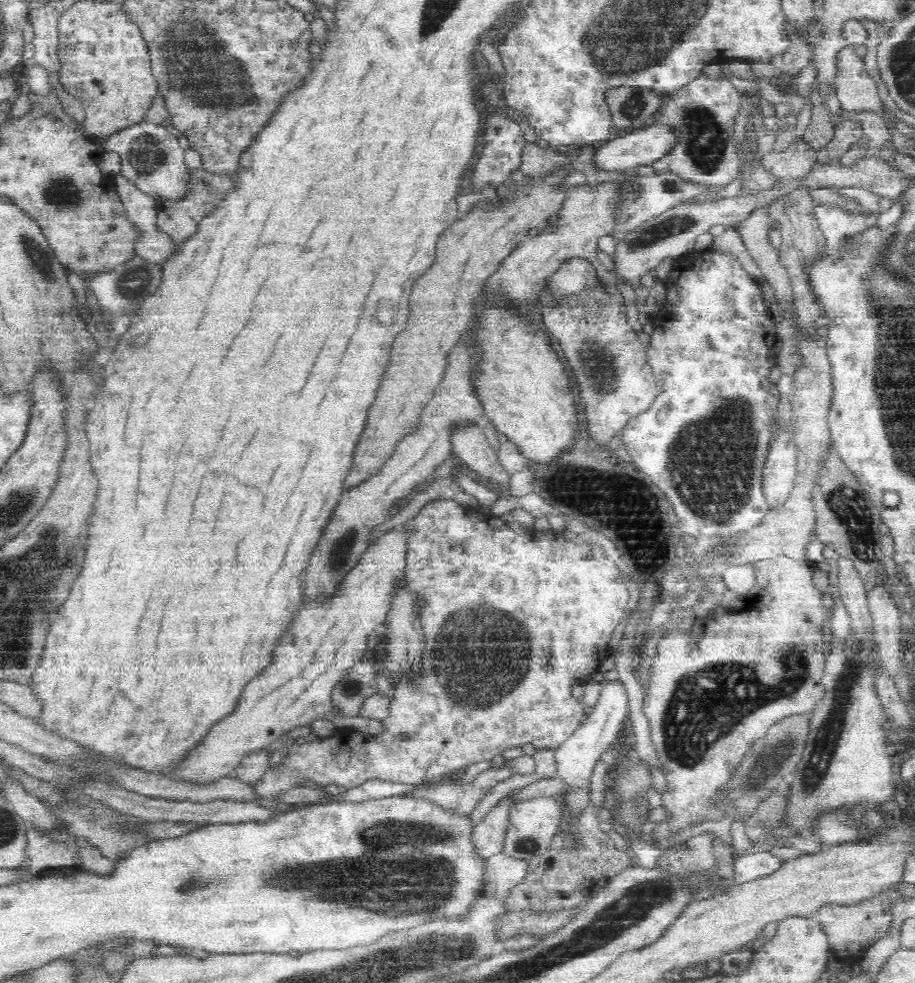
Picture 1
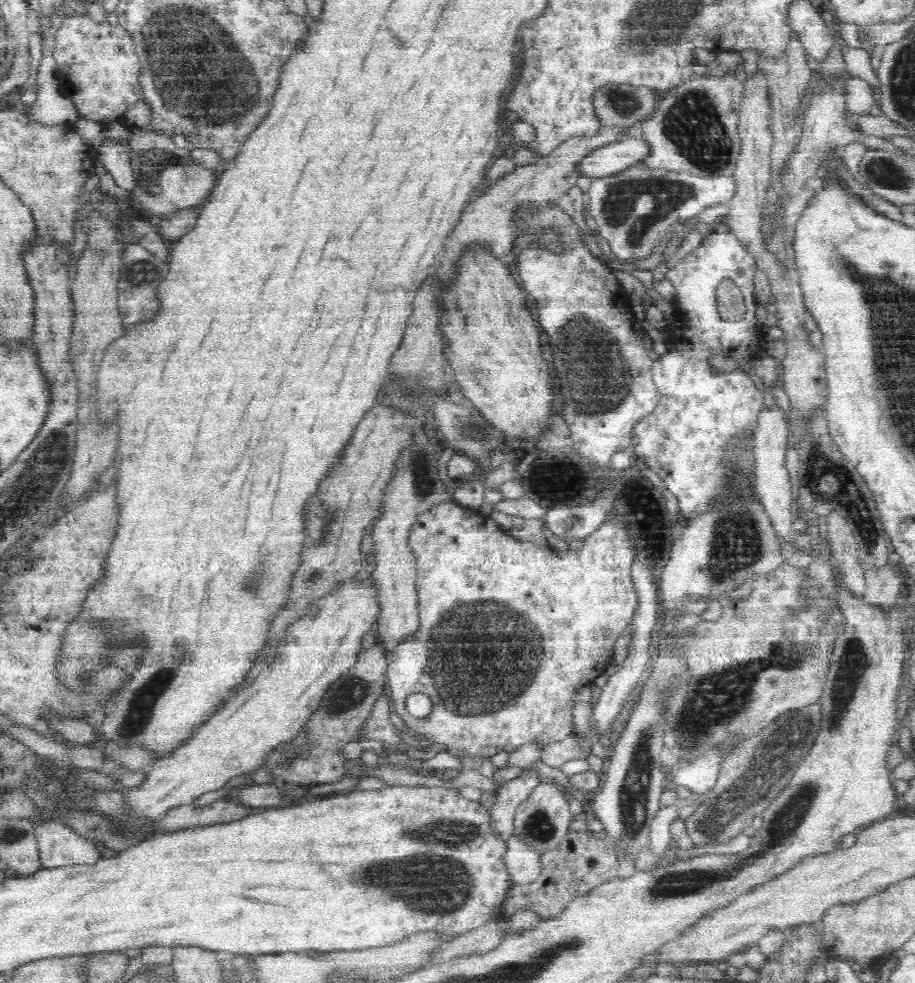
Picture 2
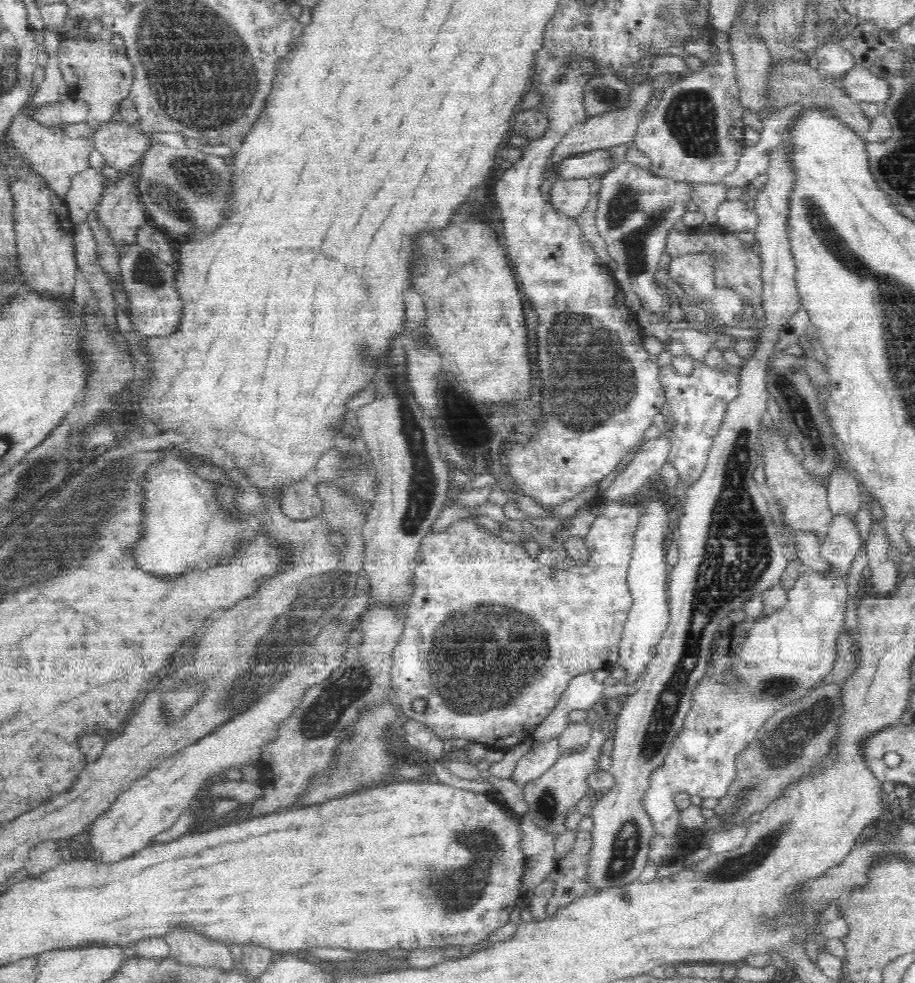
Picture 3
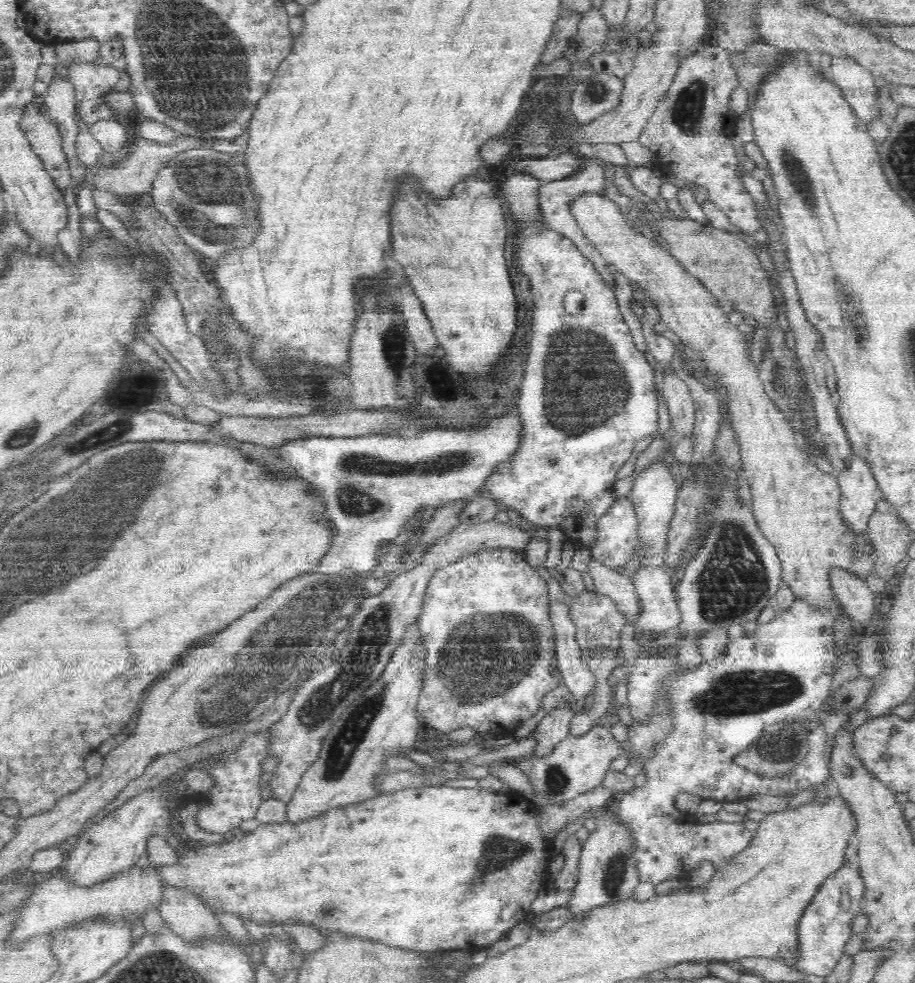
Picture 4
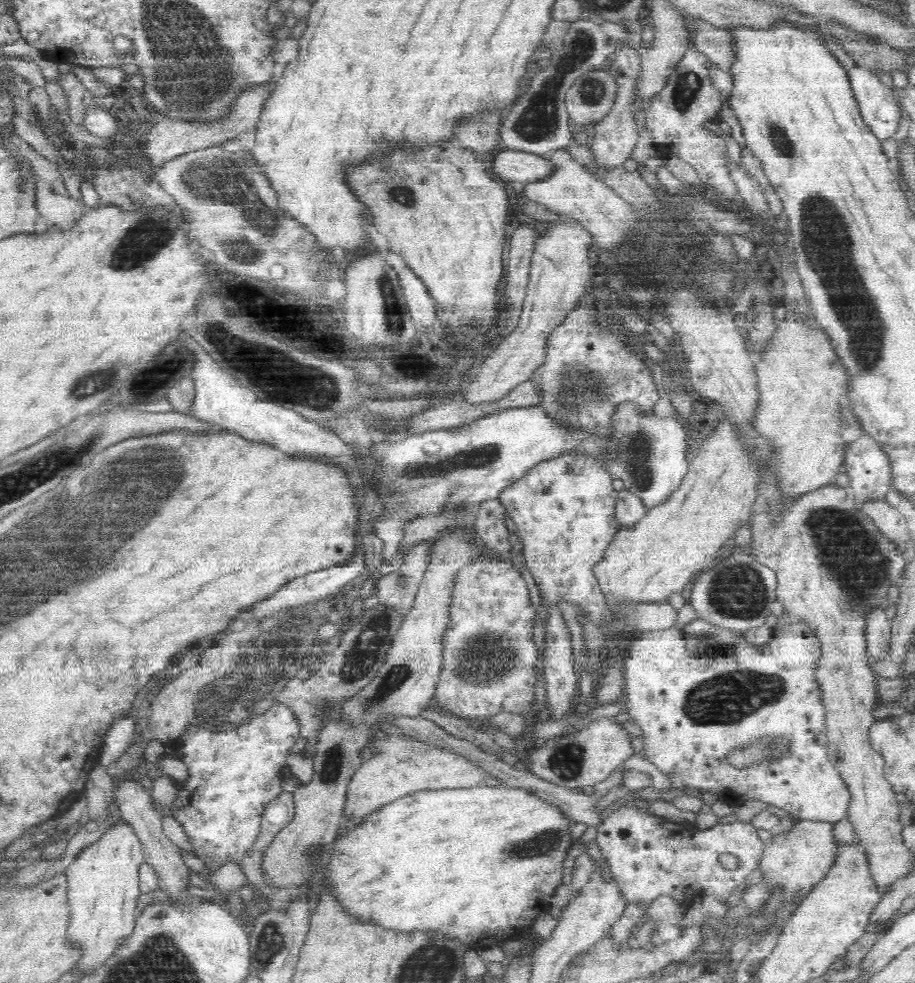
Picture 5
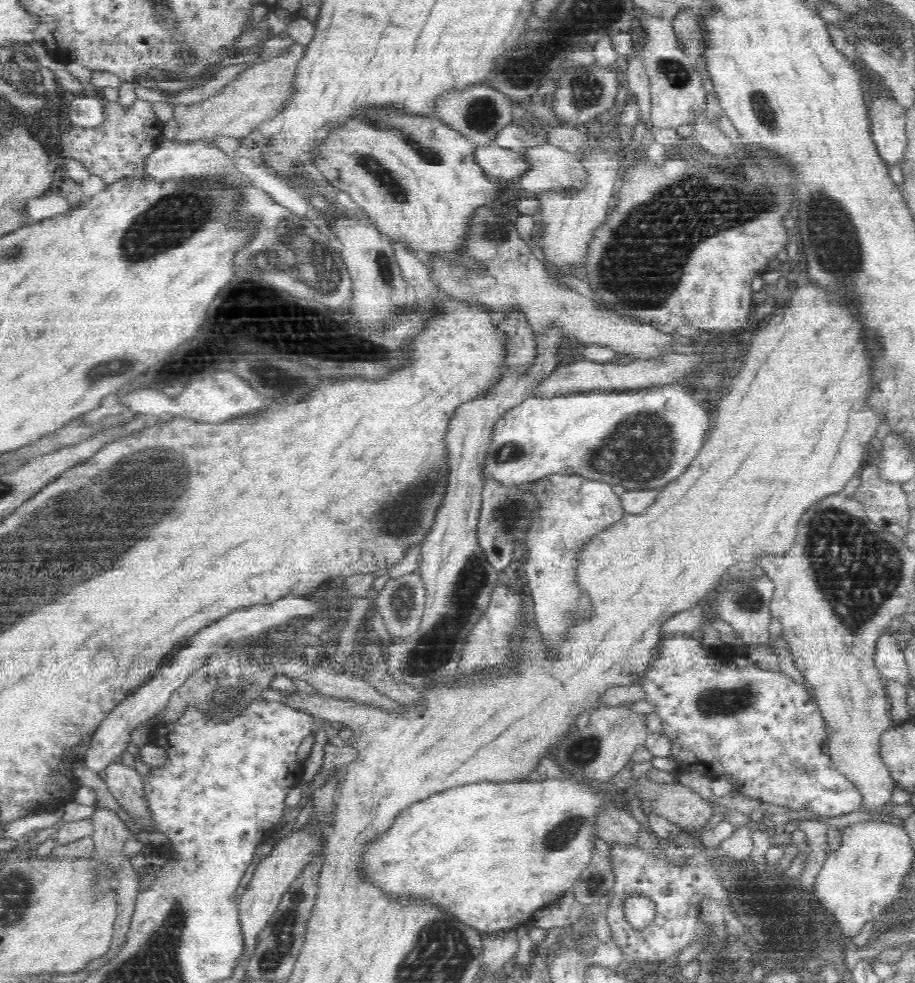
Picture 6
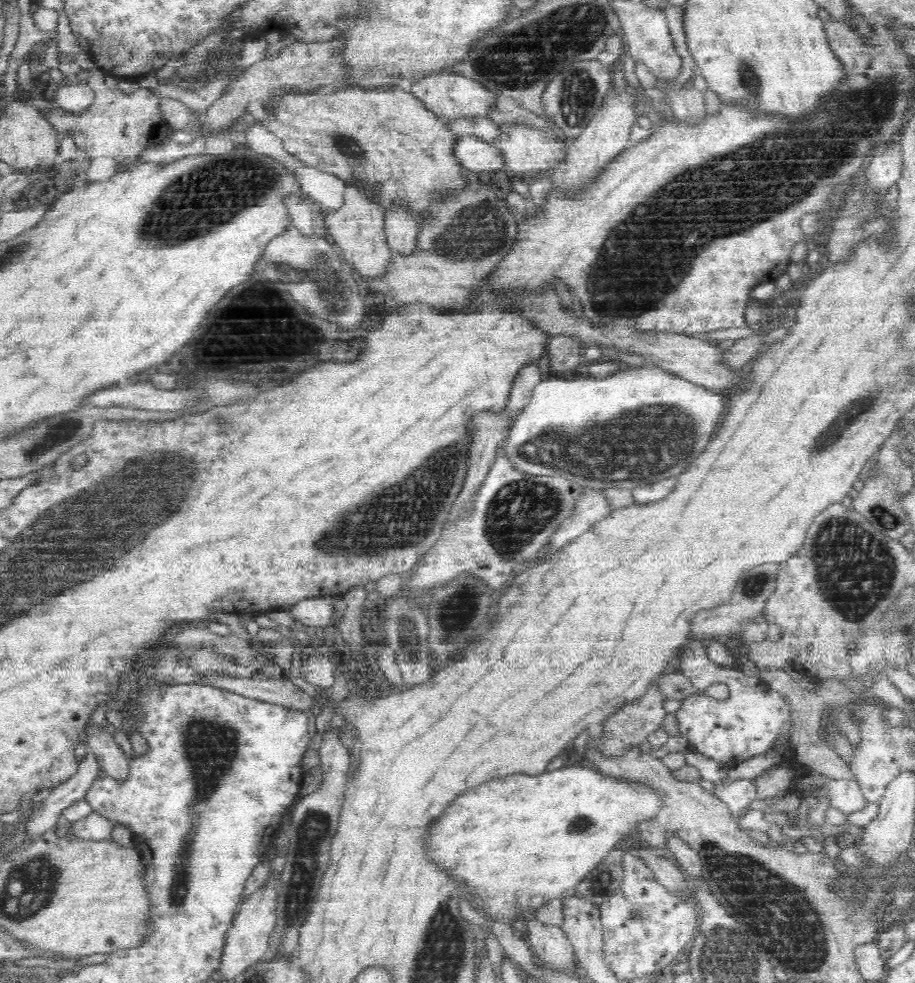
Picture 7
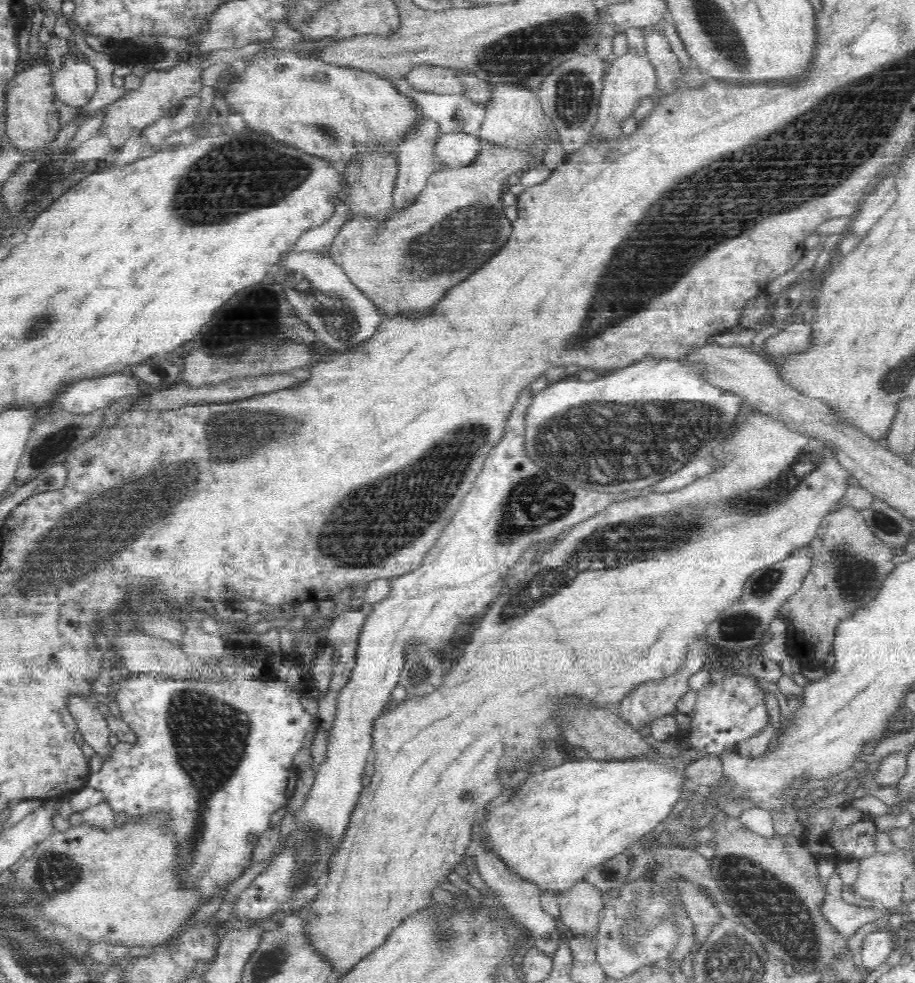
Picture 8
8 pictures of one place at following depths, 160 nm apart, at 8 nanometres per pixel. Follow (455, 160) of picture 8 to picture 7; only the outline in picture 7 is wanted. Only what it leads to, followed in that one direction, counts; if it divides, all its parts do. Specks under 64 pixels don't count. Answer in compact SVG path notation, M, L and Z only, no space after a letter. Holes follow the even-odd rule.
M463 136L456 145L455 155L460 164L482 179L490 172L505 170L506 159L501 150L477 136Z

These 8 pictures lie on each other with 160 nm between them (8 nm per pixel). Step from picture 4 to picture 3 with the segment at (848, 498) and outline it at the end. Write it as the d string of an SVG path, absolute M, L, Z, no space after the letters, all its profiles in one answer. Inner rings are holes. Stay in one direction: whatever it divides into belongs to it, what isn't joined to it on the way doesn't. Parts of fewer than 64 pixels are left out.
M848 517L833 519L828 534L819 545L820 558L828 566L824 570L803 566L793 588L788 591L788 602L783 608L750 629L734 668L745 678L745 683L738 685L734 692L706 678L697 686L684 728L672 741L664 765L651 776L645 798L645 807L655 826L649 858L661 858L662 861L681 858L668 851L672 836L686 838L677 820L674 797L682 792L702 799L724 796L734 778L734 756L746 748L758 727L778 708L806 695L832 670L836 634L845 623L848 606L848 572L857 558L860 543L861 538Z

